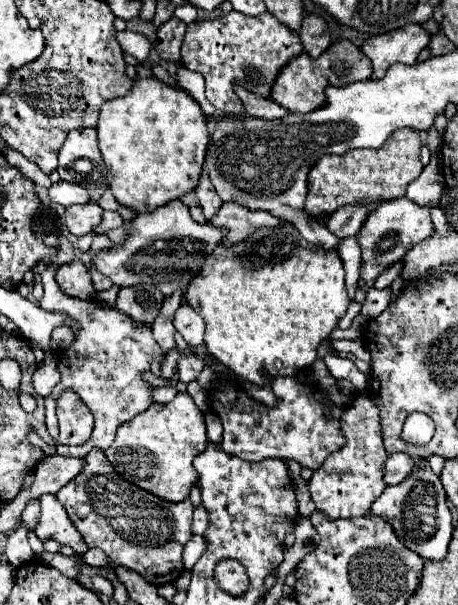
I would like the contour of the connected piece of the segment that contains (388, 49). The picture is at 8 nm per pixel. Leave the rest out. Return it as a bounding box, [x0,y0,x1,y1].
[362,25,430,79]

